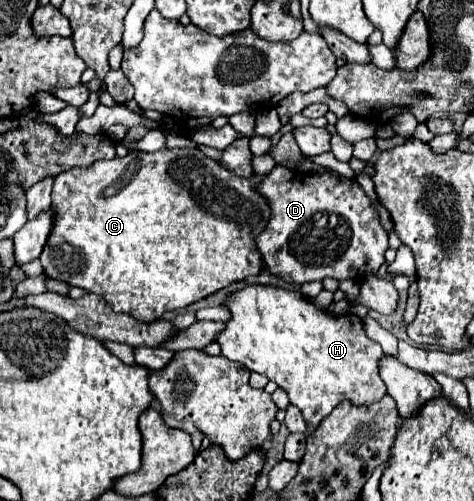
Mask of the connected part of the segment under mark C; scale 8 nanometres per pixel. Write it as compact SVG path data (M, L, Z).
M172 148L172 150L158 150L158 152L140 152L132 150L124 158L112 158L112 160L98 160L90 168L74 168L68 172L62 172L54 178L54 188L52 188L52 230L48 236L48 242L40 254L40 262L44 266L44 272L50 278L58 278L66 284L80 286L86 292L94 292L104 296L106 302L110 302L114 312L124 312L140 322L154 322L158 320L166 310L180 310L190 306L192 302L198 302L206 298L208 294L214 294L216 290L228 286L230 282L236 280L246 280L248 276L254 276L260 272L264 266L260 252L256 250L254 238L260 234L270 218L270 208L268 202L254 190L254 180L252 178L240 178L228 168L224 168L220 162L208 158L204 152L198 148Z

